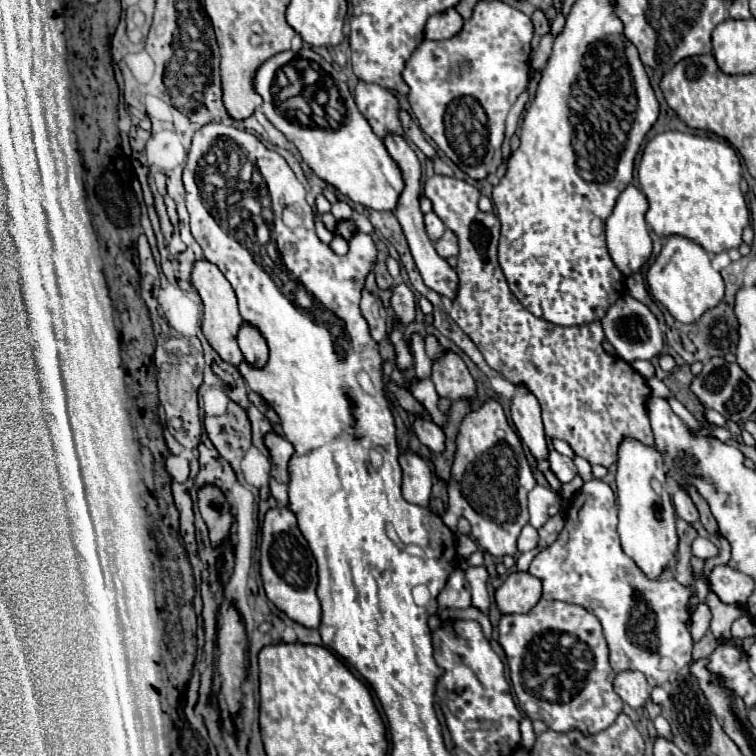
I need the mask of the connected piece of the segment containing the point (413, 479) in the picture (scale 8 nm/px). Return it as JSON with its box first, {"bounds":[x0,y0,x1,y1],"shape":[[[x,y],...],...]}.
{"bounds":[400,454,432,506],"shape":[[[400,454],[402,466],[402,494],[408,502],[418,506],[428,506],[430,490],[432,490],[432,474],[418,454]]]}

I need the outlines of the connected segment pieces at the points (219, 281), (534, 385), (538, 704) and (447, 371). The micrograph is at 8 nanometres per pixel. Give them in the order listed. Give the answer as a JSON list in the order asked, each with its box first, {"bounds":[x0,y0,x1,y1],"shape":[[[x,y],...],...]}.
[{"bounds":[192,258,244,366],"shape":[[[200,258],[194,262],[192,266],[192,286],[198,290],[200,298],[202,298],[202,304],[204,304],[204,318],[202,318],[202,332],[208,340],[208,344],[220,354],[220,358],[224,362],[230,362],[234,366],[238,366],[244,358],[242,358],[242,352],[238,348],[238,342],[236,342],[236,334],[238,330],[242,328],[244,320],[238,312],[238,304],[236,304],[236,294],[234,294],[234,288],[230,286],[230,282],[224,278],[224,274],[218,270],[216,264],[208,262],[206,258]]]},{"bounds":[424,174,654,468],"shape":[[[434,174],[426,178],[424,194],[432,200],[434,212],[444,222],[444,226],[452,230],[458,238],[460,252],[458,252],[456,274],[460,278],[460,288],[456,300],[452,302],[452,310],[450,310],[452,320],[472,338],[472,342],[478,346],[478,350],[482,352],[482,356],[486,358],[492,370],[500,372],[506,380],[514,382],[516,386],[524,386],[538,398],[546,436],[564,440],[578,456],[588,460],[592,466],[600,464],[604,468],[614,464],[614,460],[618,458],[618,446],[622,444],[624,438],[634,438],[642,444],[652,446],[654,436],[648,418],[648,400],[652,392],[646,380],[628,362],[608,354],[602,348],[604,330],[600,322],[592,322],[584,328],[554,326],[546,320],[532,316],[528,310],[522,308],[516,296],[512,296],[508,282],[502,274],[502,268],[498,264],[500,222],[496,214],[486,214],[478,208],[480,194],[474,186],[454,176]]]},{"bounds":[498,600,622,736],"shape":[[[540,600],[528,614],[502,616],[498,626],[498,642],[508,660],[510,680],[518,696],[518,704],[530,720],[542,720],[554,732],[564,734],[580,730],[584,736],[590,736],[612,726],[616,716],[622,712],[622,700],[612,688],[614,672],[608,664],[608,648],[600,622],[588,610],[566,602]]]},{"bounds":[432,352,476,400],"shape":[[[444,352],[432,366],[432,382],[440,398],[466,400],[476,398],[476,382],[470,376],[464,360],[454,352]]]}]

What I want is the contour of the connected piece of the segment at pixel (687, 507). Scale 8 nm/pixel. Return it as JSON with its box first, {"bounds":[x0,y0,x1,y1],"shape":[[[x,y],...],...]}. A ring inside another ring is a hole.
{"bounds":[672,490,698,524],"shape":[[[678,490],[678,492],[674,492],[672,502],[674,502],[676,514],[678,514],[682,520],[686,520],[688,524],[698,522],[698,510],[696,510],[696,506],[692,504],[692,500],[690,500],[690,496],[688,496],[686,490]]]}

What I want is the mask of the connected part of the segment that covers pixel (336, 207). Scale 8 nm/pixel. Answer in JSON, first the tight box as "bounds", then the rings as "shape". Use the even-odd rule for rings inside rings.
{"bounds":[332,202,352,220],"shape":[[[336,202],[336,204],[332,204],[332,214],[334,214],[334,218],[336,220],[348,220],[348,218],[352,218],[352,208],[346,204],[346,202]]]}

